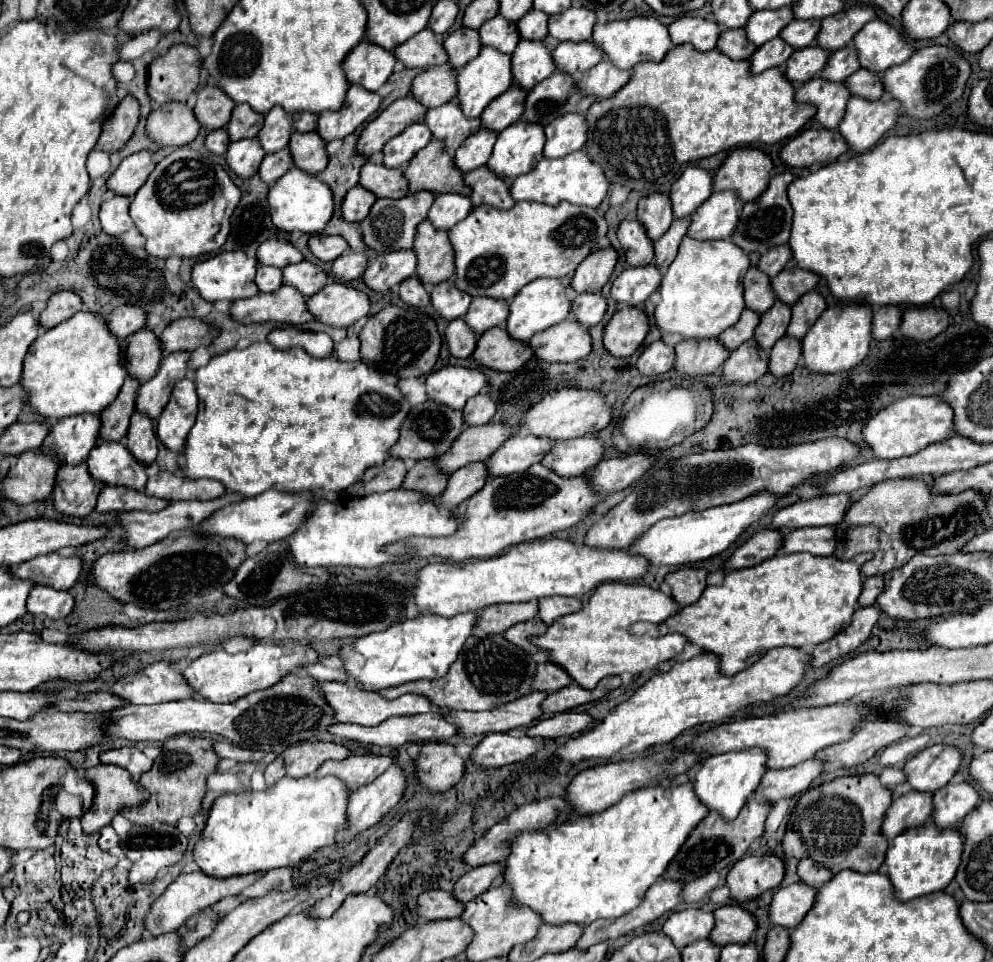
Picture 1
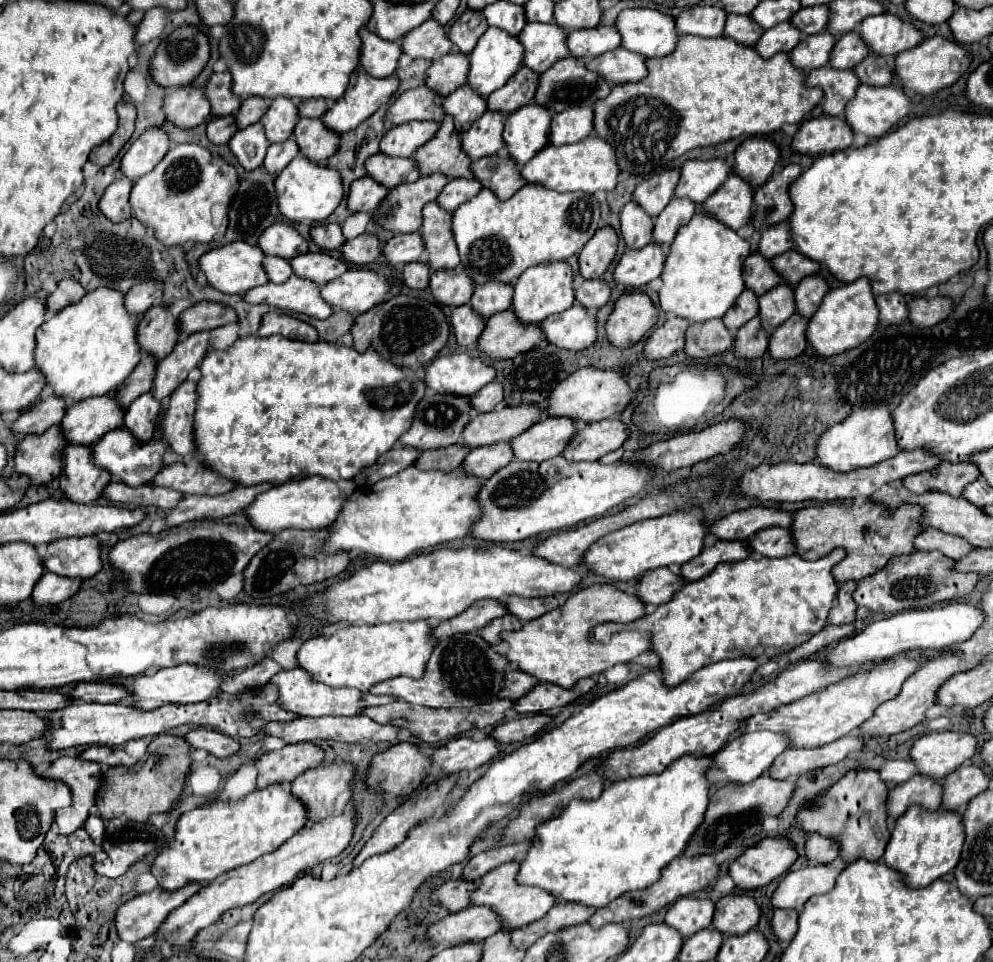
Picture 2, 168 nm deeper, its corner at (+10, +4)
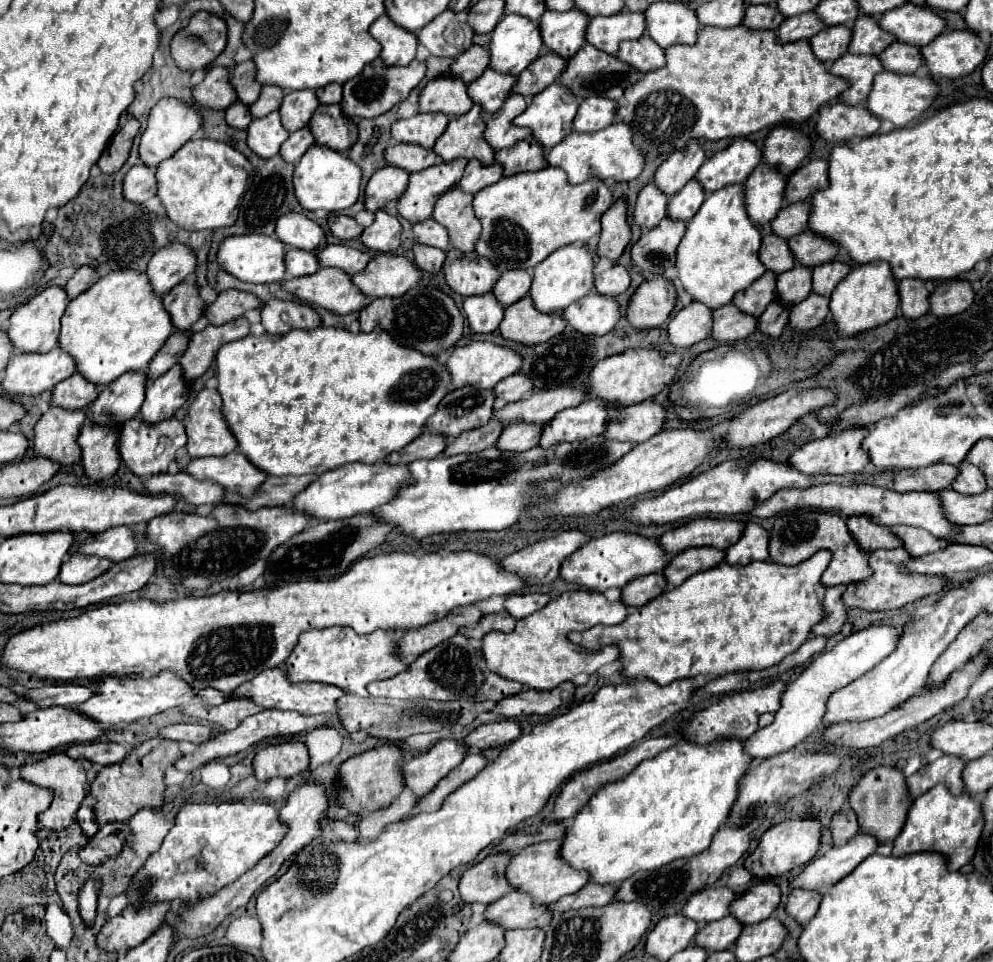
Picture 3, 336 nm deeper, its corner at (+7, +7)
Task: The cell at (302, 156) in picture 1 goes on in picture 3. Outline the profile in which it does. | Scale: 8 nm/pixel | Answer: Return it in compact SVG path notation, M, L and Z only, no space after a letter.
M319 105L309 123L309 129L315 135L317 145L325 145L335 151L347 151L353 141L357 141L357 125L353 123L353 119L341 113L339 105Z

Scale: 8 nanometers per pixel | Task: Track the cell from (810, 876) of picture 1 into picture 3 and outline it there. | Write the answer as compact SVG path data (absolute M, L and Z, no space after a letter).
M853 809L837 813L831 821L831 833L833 833L835 845L847 843L851 837L857 835L857 831L859 831L859 821L857 821L857 815L853 813Z

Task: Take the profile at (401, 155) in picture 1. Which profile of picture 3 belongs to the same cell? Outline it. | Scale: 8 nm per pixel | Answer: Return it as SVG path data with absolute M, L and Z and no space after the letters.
M417 113L409 119L399 119L391 127L391 135L399 143L415 143L429 149L445 131L447 123L449 117L445 113Z

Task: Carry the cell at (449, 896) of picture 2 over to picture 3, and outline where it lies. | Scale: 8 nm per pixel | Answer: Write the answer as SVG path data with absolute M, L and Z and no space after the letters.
M489 853L483 861L471 865L459 883L459 891L465 903L493 903L503 895L515 891L507 877L505 867L511 861L511 853Z

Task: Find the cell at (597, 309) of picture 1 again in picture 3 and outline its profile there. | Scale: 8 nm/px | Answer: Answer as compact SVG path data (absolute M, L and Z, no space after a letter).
M613 265L595 277L595 289L603 295L619 295L631 285L631 275L625 265Z

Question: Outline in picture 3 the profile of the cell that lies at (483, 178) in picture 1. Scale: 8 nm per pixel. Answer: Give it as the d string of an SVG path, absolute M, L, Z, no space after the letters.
M533 139L517 141L517 145L497 151L495 159L503 163L505 175L515 175L523 171L539 171L547 167L545 149L541 149L541 145L537 145Z

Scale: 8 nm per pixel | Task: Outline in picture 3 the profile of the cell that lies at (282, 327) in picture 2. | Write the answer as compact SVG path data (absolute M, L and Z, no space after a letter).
M273 299L261 309L263 327L267 333L289 333L291 329L321 327L319 313L309 303Z

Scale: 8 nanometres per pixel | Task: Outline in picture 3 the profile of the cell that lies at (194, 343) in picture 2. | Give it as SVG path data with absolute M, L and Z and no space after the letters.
M239 317L219 327L207 325L203 331L193 333L187 351L179 359L179 363L183 365L185 377L189 381L201 377L211 367L221 345L243 339L247 335L249 335L249 321L245 317Z

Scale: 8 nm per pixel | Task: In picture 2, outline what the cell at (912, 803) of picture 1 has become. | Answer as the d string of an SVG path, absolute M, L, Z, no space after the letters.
M912 776L908 782L898 784L888 794L888 818L896 820L900 818L910 806L918 804L926 810L938 810L940 808L940 796L942 796L942 784L928 776Z

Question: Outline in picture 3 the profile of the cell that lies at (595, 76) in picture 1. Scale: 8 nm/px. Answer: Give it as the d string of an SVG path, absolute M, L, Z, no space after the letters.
M643 35L635 41L623 41L617 57L641 73L659 69L665 65L665 49L661 49L657 43L649 39L649 35Z

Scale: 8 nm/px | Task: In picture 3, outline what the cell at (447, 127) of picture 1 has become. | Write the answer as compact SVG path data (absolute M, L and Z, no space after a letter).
M487 69L479 79L469 83L469 97L473 103L479 103L485 113L495 113L511 95L515 81L517 77L509 77L509 73L493 73L493 69Z

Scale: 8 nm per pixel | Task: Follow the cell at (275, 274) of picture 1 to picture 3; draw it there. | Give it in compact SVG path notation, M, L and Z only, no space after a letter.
M289 249L285 255L287 275L289 277L301 277L301 275L313 275L321 263L317 261L315 253L305 253L303 249Z

